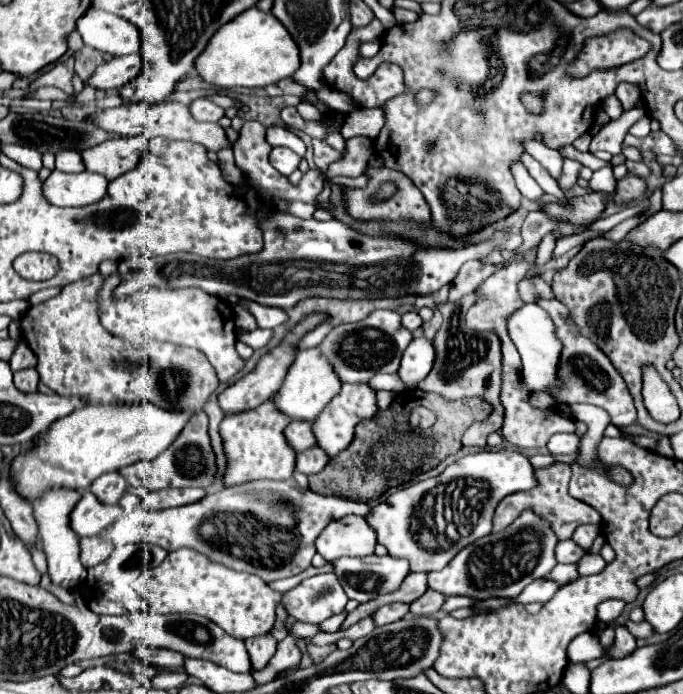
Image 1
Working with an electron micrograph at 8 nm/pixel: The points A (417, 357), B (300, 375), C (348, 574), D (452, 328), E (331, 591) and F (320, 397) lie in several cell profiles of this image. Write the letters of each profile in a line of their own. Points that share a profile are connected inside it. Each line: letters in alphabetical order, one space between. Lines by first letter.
A
B F
C
D
E

